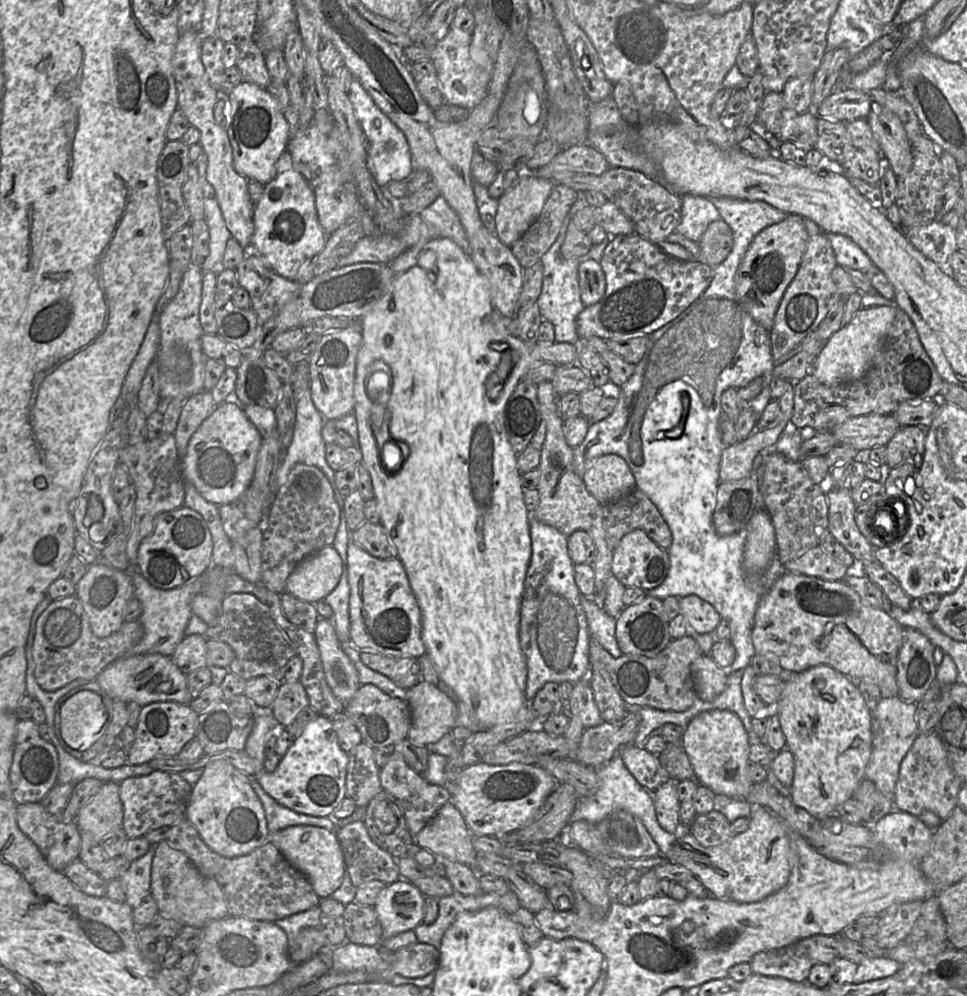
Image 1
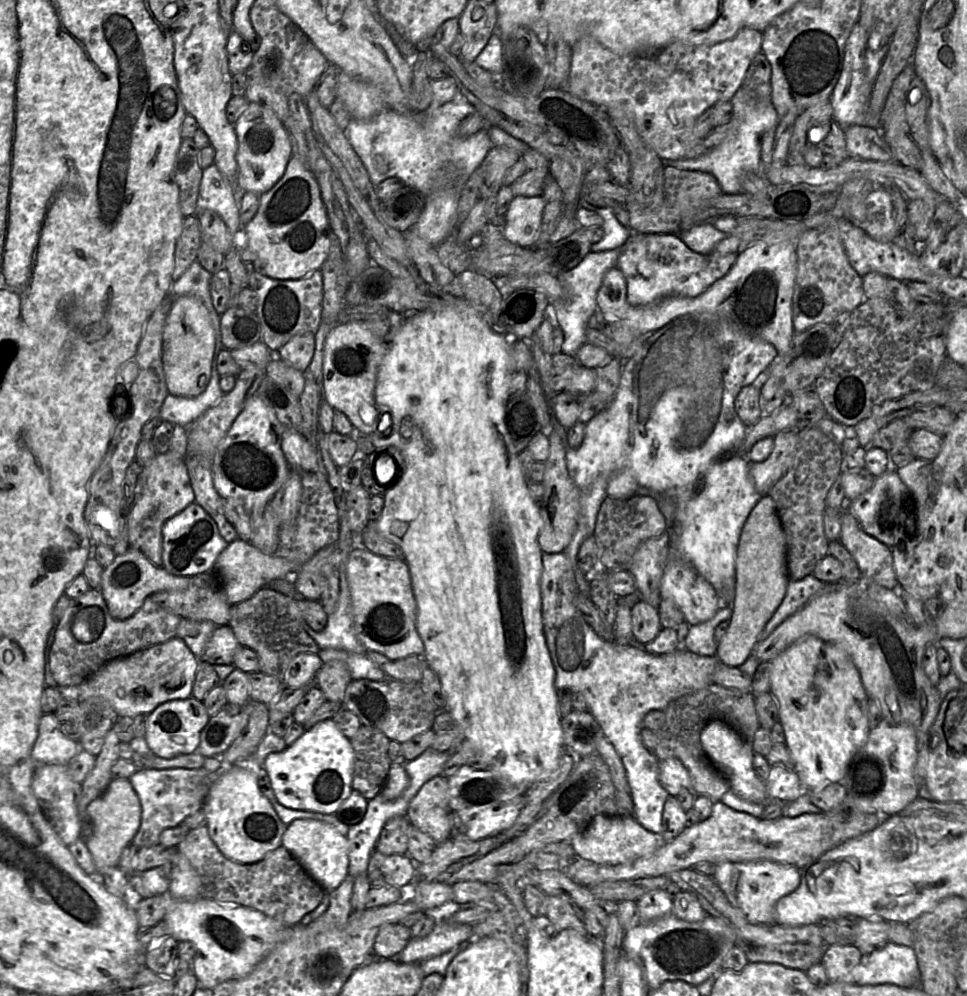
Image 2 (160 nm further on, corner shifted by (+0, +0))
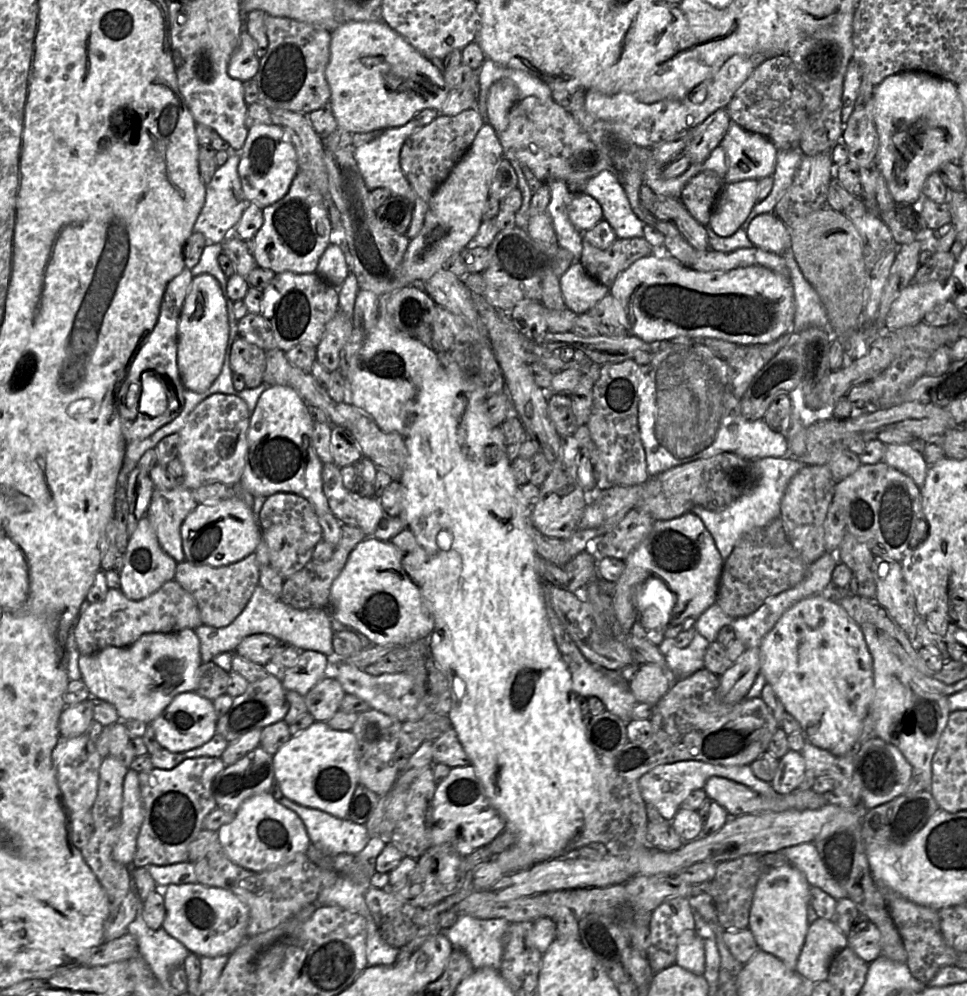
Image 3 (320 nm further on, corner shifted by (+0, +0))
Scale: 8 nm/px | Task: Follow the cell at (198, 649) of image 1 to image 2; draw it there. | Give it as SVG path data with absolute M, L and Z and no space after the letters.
M218 626L207 642L199 661L205 661L212 665L232 664L235 650L239 645L239 641L229 626Z

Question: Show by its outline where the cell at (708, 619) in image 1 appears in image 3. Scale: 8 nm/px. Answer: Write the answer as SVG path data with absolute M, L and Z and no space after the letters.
M690 511L671 520L656 520L650 533L624 562L624 572L612 597L614 618L624 631L637 637L645 637L646 630L638 622L634 594L636 588L649 577L663 581L676 596L669 626L678 626L689 617L700 616L716 602L724 560L702 520Z

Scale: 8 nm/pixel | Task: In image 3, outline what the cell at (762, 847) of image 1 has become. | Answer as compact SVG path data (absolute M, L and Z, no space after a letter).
M787 862L760 877L750 908L748 929L759 950L772 954L795 971L810 924L807 919L810 887L803 873Z

